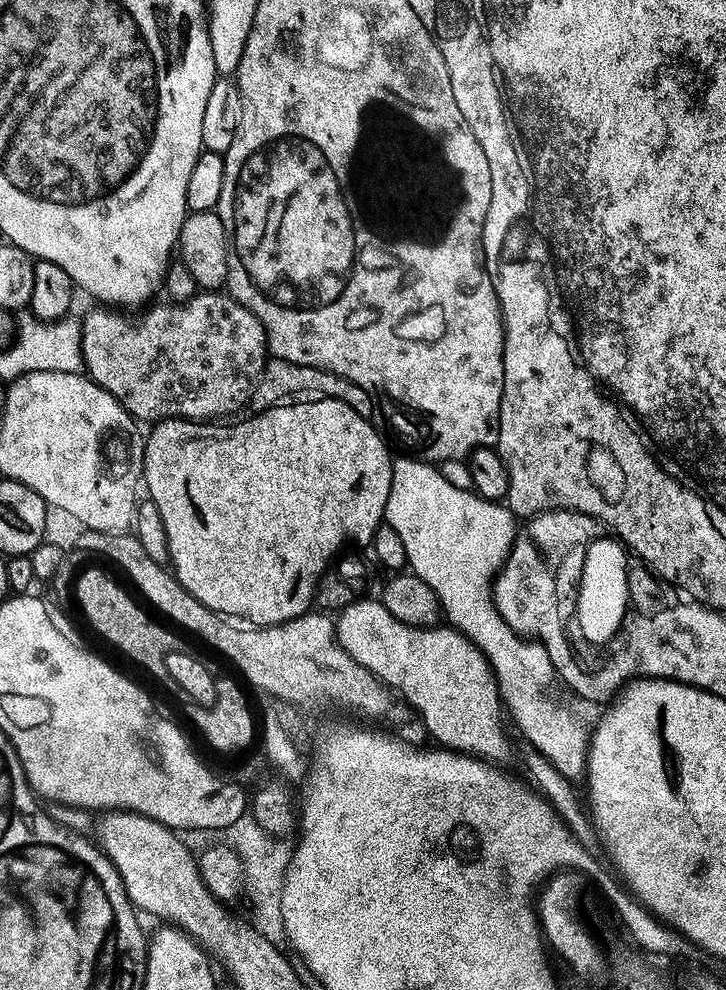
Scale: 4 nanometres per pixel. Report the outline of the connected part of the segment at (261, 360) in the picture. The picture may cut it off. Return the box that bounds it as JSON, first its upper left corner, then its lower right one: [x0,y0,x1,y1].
[82,290,270,422]

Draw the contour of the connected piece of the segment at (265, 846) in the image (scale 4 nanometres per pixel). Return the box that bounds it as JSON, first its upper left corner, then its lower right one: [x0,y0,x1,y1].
[222,812,291,943]

